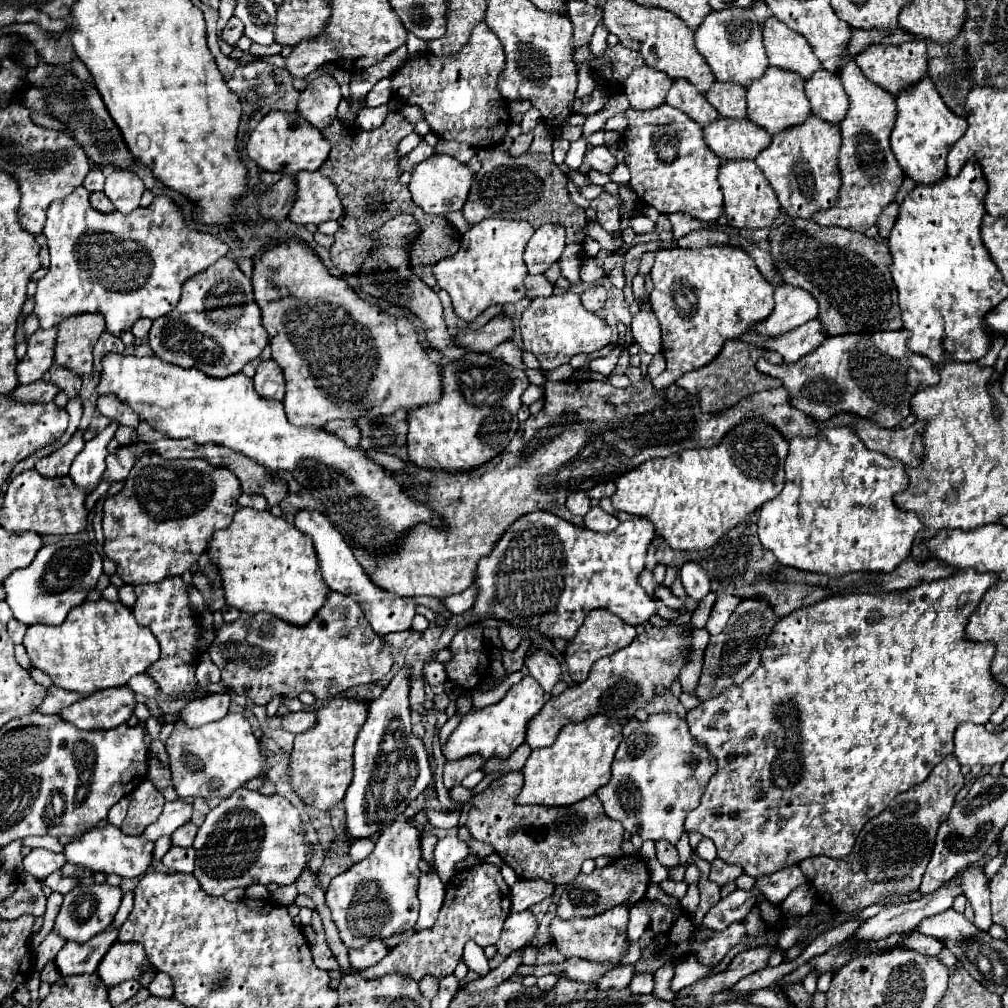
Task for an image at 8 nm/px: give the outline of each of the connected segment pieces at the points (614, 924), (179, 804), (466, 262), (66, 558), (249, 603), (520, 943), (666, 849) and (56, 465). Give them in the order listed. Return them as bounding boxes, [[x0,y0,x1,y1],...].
[[550,906,630,966],[142,800,192,840],[432,218,534,322],[4,538,102,626],[206,508,330,626],[496,910,538,956],[656,842,678,868],[36,432,84,478]]

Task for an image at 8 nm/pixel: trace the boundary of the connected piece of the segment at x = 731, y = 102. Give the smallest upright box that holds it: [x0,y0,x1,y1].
[706,80,746,118]

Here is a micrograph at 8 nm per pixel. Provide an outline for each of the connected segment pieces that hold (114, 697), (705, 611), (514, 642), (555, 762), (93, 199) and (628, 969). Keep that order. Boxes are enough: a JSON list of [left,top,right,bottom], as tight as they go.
[[60,688,136,730],[690,594,716,628],[500,622,522,652],[518,716,622,806],[90,192,114,212],[594,964,634,992]]

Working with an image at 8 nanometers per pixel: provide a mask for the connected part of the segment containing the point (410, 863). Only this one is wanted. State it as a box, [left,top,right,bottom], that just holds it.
[326,822,422,948]

